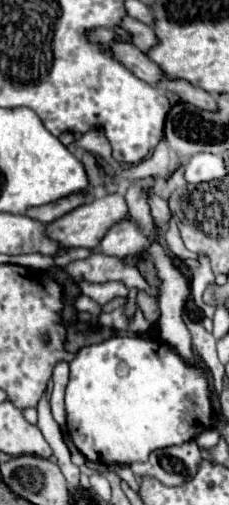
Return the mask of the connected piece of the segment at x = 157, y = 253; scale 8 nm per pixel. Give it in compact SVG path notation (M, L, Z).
M153 241L153 245L147 249L151 253L151 259L157 267L157 273L159 273L159 279L161 279L161 287L159 287L159 307L161 307L161 319L159 319L159 335L161 339L171 345L175 349L175 353L187 361L187 363L195 363L193 361L193 347L191 347L191 335L189 335L189 329L185 327L183 319L181 319L181 309L183 309L183 303L185 303L185 297L189 295L189 285L183 277L183 273L179 269L173 267L169 255L163 251L163 247Z

